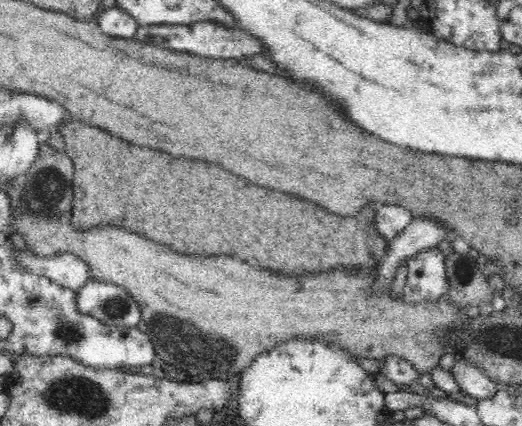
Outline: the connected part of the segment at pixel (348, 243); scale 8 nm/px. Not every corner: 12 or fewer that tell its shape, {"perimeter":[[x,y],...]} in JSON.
{"perimeter":[[77,119],[70,222],[282,275],[372,270],[338,217]]}

